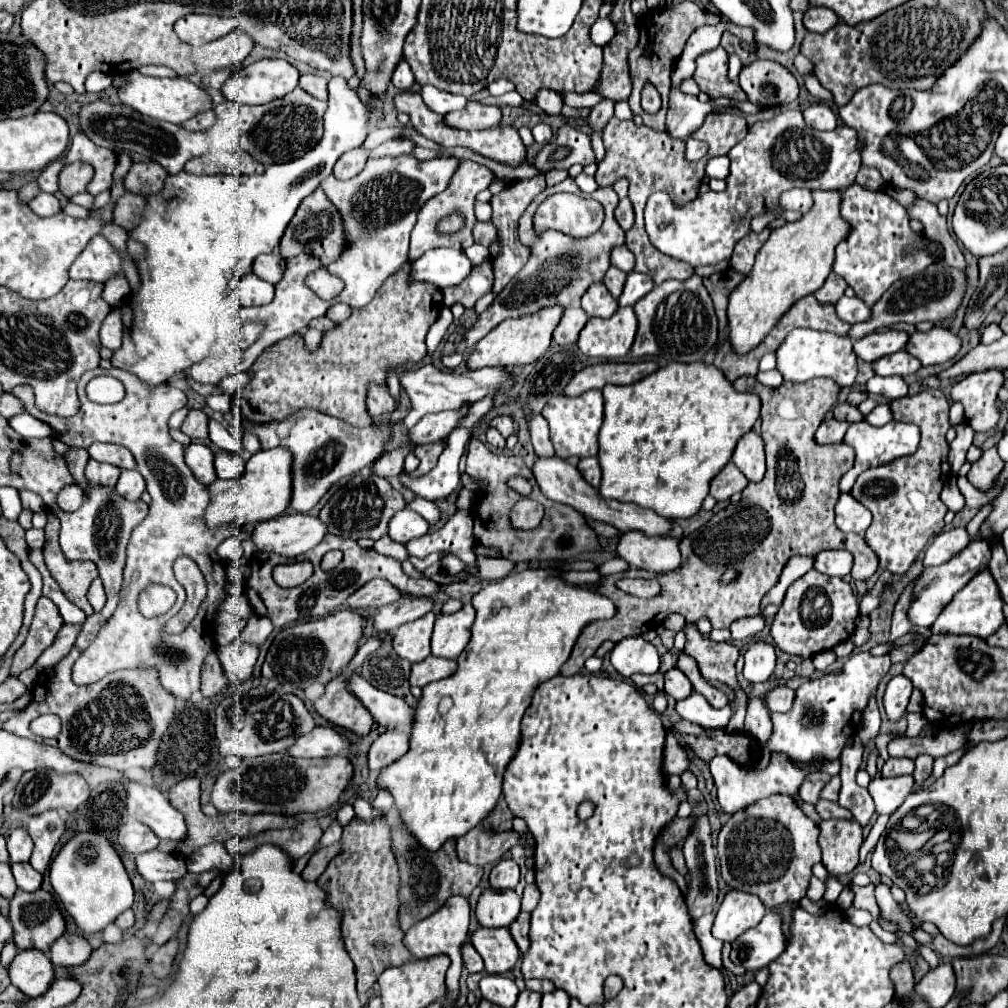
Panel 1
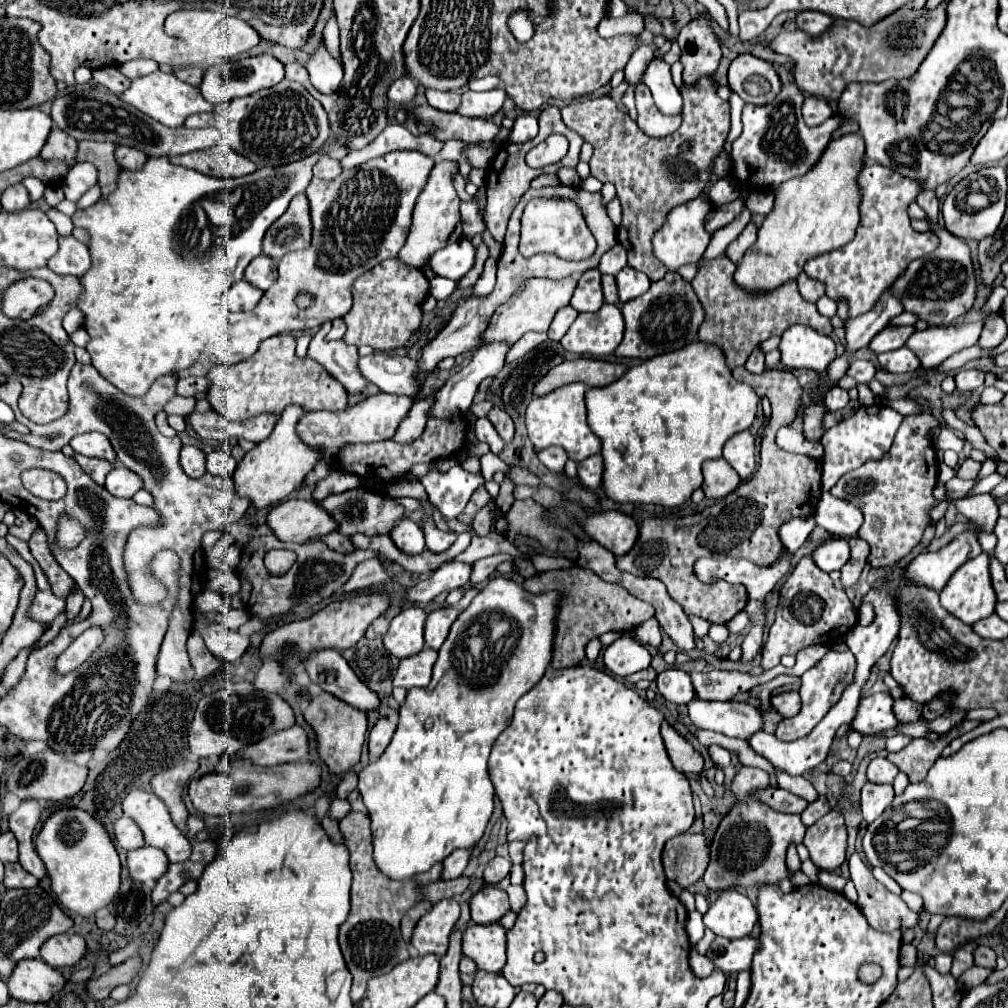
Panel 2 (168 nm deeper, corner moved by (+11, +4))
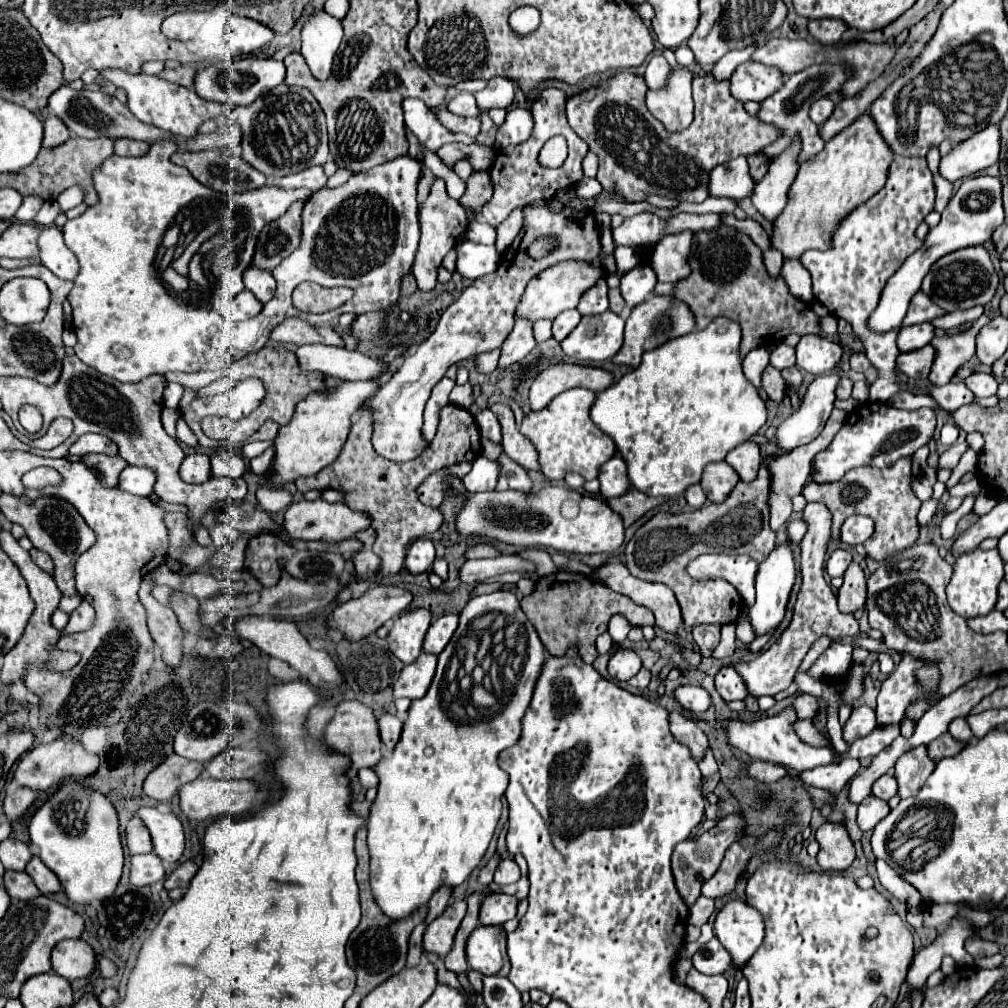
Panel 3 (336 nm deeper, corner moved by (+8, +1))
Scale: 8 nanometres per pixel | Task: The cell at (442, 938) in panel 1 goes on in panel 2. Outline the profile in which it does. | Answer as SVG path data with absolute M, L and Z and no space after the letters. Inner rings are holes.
M443 899L433 905L433 909L419 919L413 931L413 947L419 955L435 953L443 957L447 951L449 935L459 919L459 903L455 899Z

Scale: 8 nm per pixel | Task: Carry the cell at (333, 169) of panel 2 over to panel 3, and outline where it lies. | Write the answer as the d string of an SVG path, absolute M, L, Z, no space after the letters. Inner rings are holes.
M312 166L312 168L306 168L298 174L290 174L290 176L284 176L284 178L278 178L276 184L280 188L308 188L308 190L320 190L326 186L326 174L324 174L324 168L322 166Z

